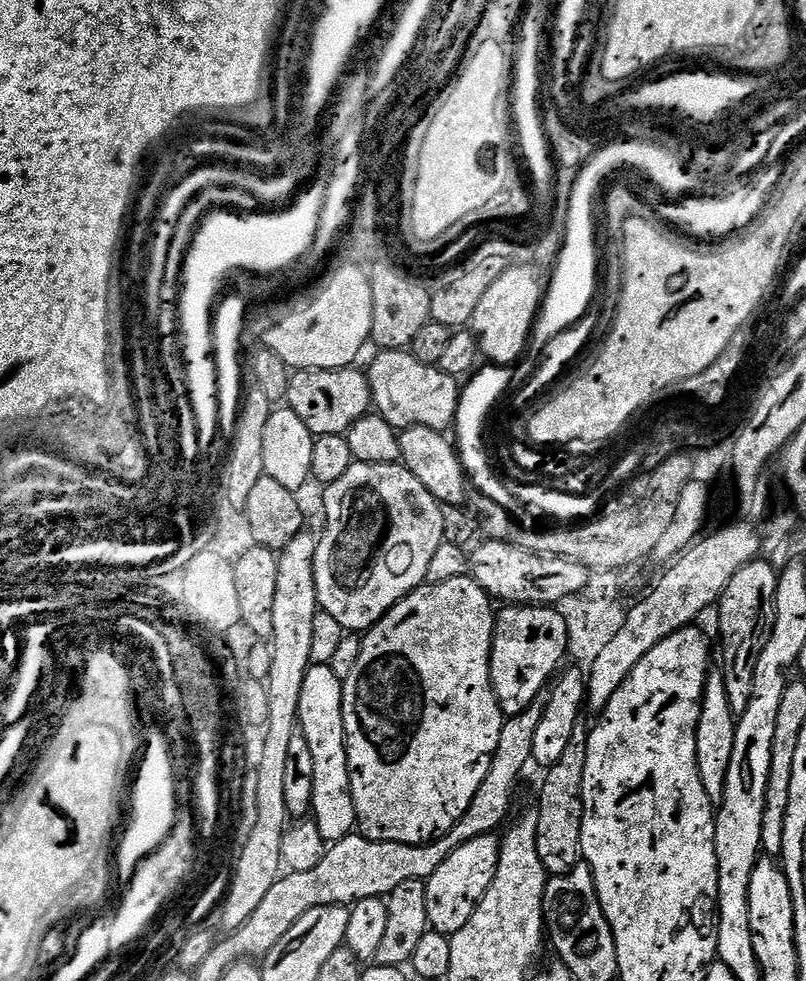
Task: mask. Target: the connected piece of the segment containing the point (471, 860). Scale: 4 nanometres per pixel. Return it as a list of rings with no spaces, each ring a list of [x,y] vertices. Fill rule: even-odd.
[[[496,834],[475,836],[470,842],[462,842],[434,874],[424,881],[426,890],[426,918],[428,927],[433,932],[452,937],[470,922],[478,902],[490,890],[490,882],[494,882],[494,874],[498,874],[498,858],[500,857],[501,837]]]

